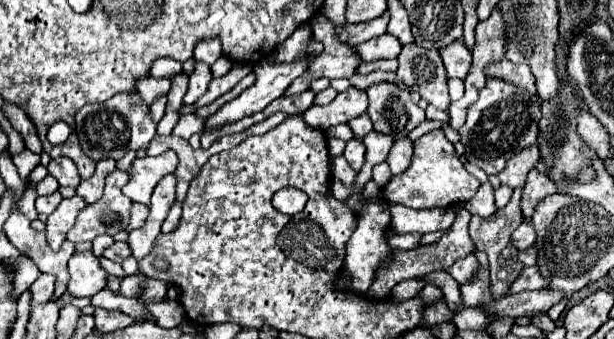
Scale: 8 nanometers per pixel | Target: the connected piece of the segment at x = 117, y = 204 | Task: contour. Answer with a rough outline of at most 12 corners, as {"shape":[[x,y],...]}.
{"shape":[[113,171],[103,197],[87,205],[67,241],[92,249],[97,235],[129,223],[131,199],[121,193],[129,175]]}

